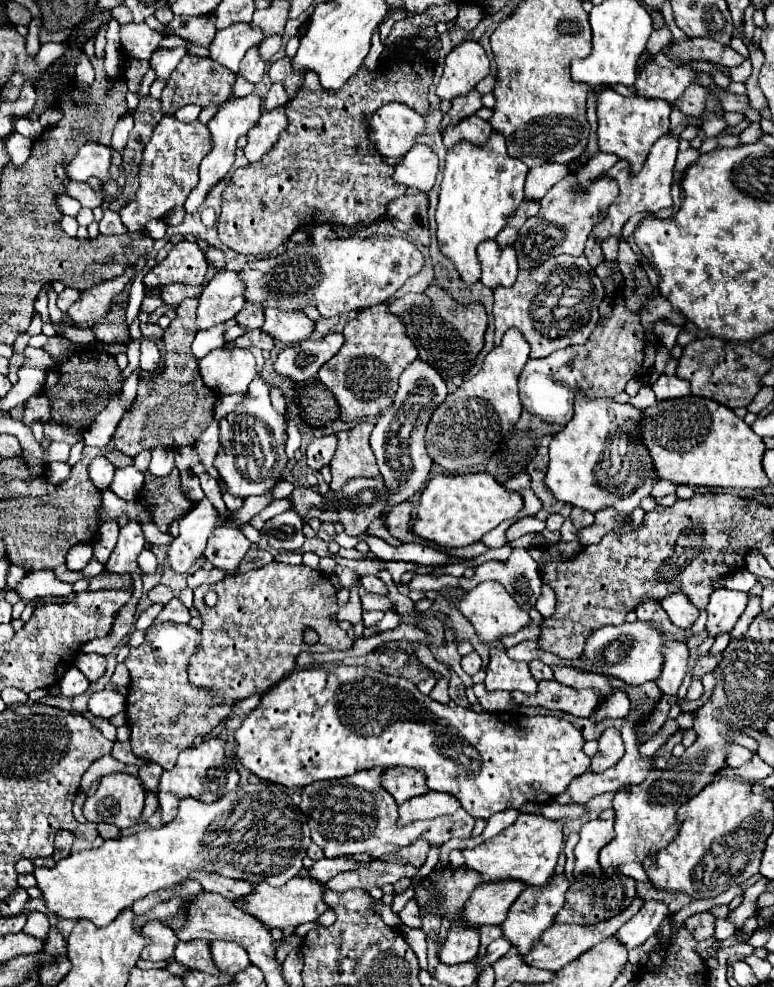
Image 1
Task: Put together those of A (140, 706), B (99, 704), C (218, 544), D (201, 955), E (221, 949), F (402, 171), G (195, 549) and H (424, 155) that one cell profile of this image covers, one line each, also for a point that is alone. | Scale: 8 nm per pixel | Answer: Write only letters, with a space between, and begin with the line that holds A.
A
B
C
D
E
F H
G

